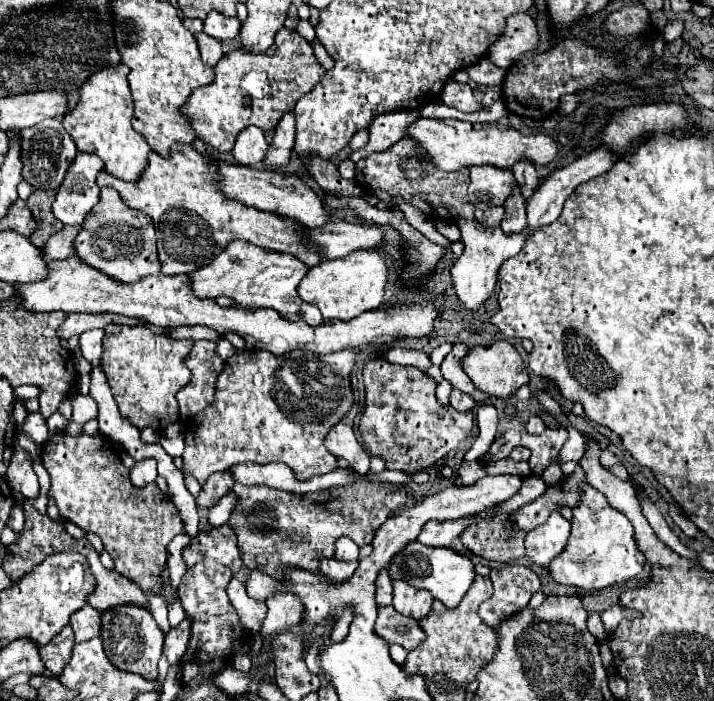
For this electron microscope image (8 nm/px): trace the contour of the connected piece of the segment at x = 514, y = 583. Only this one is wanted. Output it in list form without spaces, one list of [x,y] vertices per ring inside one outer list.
[[[523,565],[495,567],[489,577],[493,581],[493,595],[479,607],[479,615],[489,627],[495,627],[501,619],[521,611],[529,605],[531,595],[539,591],[537,573]]]

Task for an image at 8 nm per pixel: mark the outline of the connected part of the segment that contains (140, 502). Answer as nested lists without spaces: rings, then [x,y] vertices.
[[[55,433],[49,435],[49,439],[43,445],[41,461],[45,469],[51,475],[51,489],[49,495],[53,497],[59,515],[75,525],[79,525],[85,531],[97,533],[105,545],[105,551],[115,561],[115,571],[137,583],[143,591],[159,591],[159,573],[167,561],[167,545],[177,535],[183,533],[183,519],[179,517],[177,507],[173,507],[173,501],[155,485],[147,485],[143,489],[133,487],[129,481],[129,469],[117,461],[117,451],[109,445],[111,441],[105,439],[101,433],[95,435],[77,435],[71,437],[67,433]]]

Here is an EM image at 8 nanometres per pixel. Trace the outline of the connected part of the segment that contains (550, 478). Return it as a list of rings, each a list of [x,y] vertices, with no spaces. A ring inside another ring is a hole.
[[[551,463],[543,473],[541,473],[541,479],[545,483],[553,483],[553,481],[561,481],[563,479],[563,471],[559,467],[559,463]]]

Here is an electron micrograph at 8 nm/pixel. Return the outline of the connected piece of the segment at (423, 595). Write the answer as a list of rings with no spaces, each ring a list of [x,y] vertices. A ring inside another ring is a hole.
[[[393,581],[393,607],[407,617],[421,621],[429,615],[429,607],[433,603],[433,595],[423,589],[415,589],[405,581]]]

